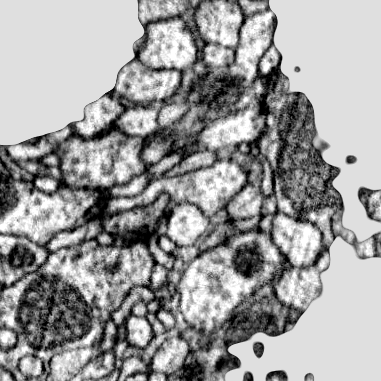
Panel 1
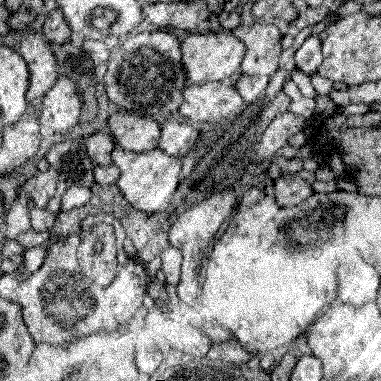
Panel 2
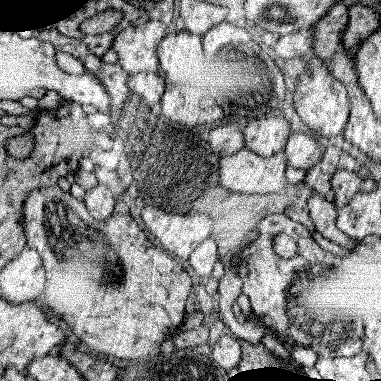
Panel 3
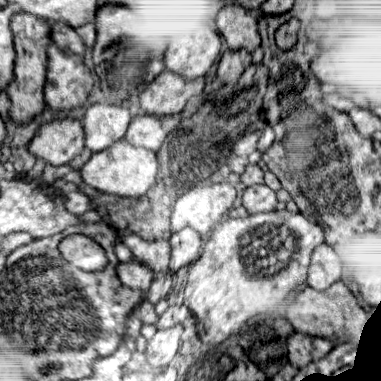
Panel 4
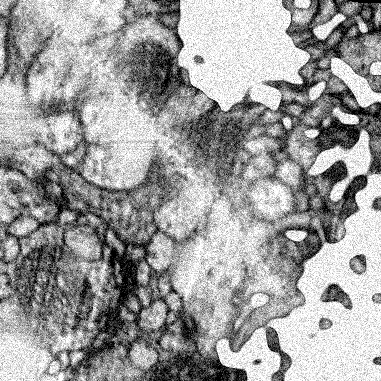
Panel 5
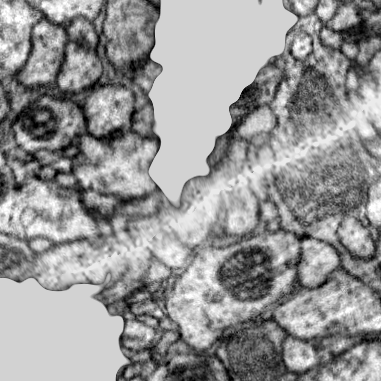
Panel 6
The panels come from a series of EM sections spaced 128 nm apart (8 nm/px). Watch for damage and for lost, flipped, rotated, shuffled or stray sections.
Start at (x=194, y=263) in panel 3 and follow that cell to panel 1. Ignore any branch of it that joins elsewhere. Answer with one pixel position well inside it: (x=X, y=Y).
(x=185, y=224)

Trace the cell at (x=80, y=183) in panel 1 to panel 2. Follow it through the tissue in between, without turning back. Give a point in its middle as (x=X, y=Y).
(x=148, y=181)

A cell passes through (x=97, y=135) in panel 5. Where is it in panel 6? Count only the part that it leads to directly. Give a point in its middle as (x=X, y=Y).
(x=105, y=111)

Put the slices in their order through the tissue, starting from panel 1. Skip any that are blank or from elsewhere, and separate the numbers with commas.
1, 6, 4, 5, 3, 2

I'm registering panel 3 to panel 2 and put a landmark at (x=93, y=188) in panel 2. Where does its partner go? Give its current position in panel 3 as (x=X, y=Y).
(x=295, y=192)

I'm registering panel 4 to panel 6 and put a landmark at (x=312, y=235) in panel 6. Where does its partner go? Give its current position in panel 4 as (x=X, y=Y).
(x=312, y=232)

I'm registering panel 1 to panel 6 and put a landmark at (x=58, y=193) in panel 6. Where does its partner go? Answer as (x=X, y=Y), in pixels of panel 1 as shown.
(x=58, y=199)

